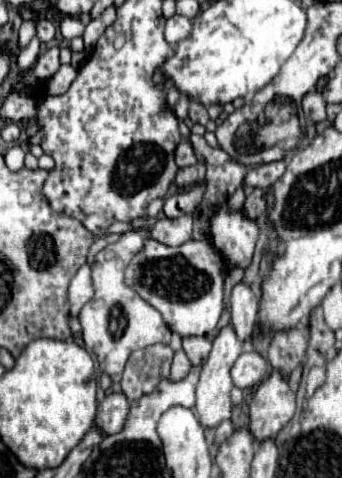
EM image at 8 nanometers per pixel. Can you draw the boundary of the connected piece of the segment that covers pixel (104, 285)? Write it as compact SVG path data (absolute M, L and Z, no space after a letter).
M132 230L124 232L118 242L108 244L104 250L96 254L96 260L92 264L92 280L94 280L94 298L82 308L80 312L80 324L82 324L82 338L88 350L92 350L98 358L100 370L106 372L112 382L120 382L124 364L128 356L144 346L156 344L156 342L170 342L170 330L162 318L162 314L148 306L132 286L124 282L124 270L134 254L138 254L144 248L144 232Z

